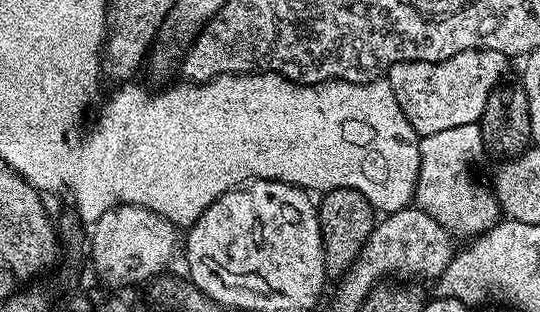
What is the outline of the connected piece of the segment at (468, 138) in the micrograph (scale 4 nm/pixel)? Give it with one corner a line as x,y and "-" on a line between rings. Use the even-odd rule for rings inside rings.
477,123
455,125
455,129
443,129
443,133
431,133
420,140
419,175
413,198
415,205
427,217
439,221
443,229
454,237
476,237
490,231
502,218
501,206
492,190
473,183
469,162
473,155
482,154
481,128

